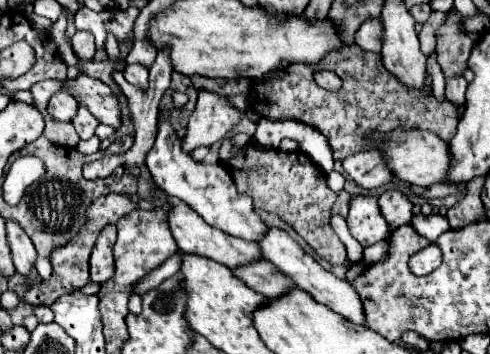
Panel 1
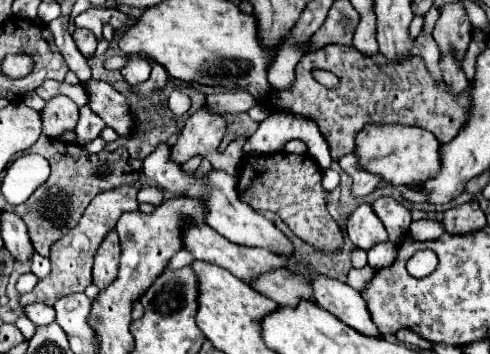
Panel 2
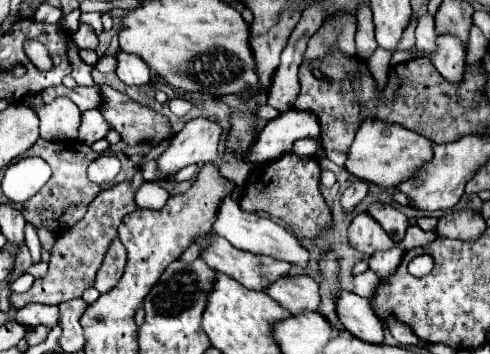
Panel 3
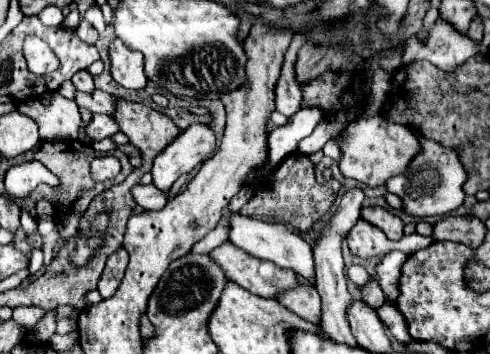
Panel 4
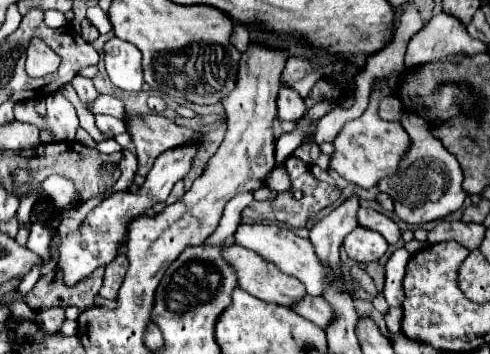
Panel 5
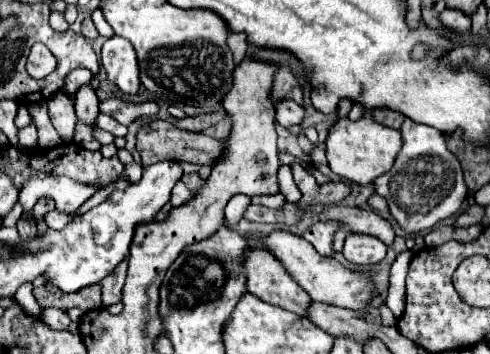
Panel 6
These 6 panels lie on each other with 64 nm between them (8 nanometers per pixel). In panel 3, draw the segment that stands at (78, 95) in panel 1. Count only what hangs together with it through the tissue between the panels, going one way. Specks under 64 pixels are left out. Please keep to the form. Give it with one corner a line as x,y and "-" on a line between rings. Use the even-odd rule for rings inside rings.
106,84
100,86
100,92
104,92
104,108
98,110
126,144
134,146
144,140
160,142
172,134
166,116
154,112
152,108
140,106
126,94

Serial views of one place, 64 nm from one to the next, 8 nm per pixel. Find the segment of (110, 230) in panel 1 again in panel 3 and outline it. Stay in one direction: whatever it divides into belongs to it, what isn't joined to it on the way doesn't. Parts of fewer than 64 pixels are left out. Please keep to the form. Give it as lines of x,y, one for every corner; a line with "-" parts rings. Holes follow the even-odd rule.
120,238
112,240
112,244
108,246
108,252
104,256
104,264
98,268
96,272
96,280
94,280
94,288
98,292
108,292
120,278
124,272
124,264
126,264
126,250
120,242

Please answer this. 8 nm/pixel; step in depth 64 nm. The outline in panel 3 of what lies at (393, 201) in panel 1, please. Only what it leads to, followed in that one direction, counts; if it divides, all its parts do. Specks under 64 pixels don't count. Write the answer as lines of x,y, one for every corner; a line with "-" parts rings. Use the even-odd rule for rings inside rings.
374,202
368,206
368,214
388,232
388,236
394,242
400,242
404,238
408,228
408,218
398,208
382,204
382,202

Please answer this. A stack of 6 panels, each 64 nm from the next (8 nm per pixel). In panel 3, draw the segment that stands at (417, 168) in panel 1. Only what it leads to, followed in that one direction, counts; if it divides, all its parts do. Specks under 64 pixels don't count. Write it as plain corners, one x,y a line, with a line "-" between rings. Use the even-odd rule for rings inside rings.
366,120
356,132
352,148
348,150
346,170
360,180
394,188
396,184
412,178
424,164
432,160
432,146
432,140
426,140
426,136
420,136
418,132
412,132
400,124

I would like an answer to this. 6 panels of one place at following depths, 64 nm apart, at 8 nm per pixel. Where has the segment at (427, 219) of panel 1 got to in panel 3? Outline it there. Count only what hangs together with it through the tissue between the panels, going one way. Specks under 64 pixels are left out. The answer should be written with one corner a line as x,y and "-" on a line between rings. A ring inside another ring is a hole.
414,224
414,226
408,228
406,238
404,238
398,246
400,246
402,250
410,250
410,248
416,248
416,246
426,246
426,244
430,244
436,236
438,236
436,230
422,230
418,224

